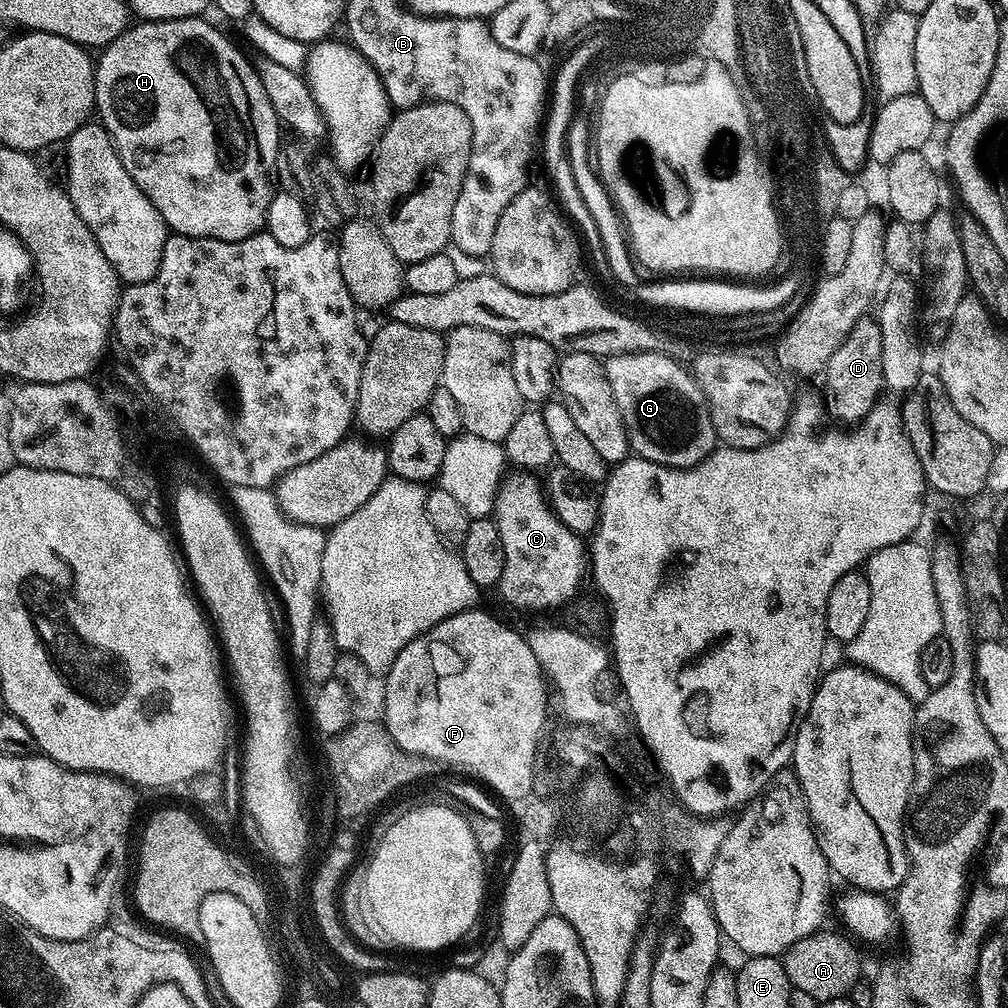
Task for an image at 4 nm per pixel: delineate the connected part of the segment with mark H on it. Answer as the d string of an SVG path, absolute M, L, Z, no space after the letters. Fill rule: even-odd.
M204 18L191 20L150 20L136 22L125 30L114 42L110 42L99 53L96 65L96 106L99 123L112 136L118 158L122 158L122 166L134 178L134 182L150 198L150 202L162 214L169 229L181 236L207 236L210 240L245 240L254 236L264 228L266 210L274 195L274 173L276 160L282 149L280 132L282 125L276 116L274 106L270 106L270 98L266 98L266 90L260 81L260 73L252 64L215 28L207 24Z

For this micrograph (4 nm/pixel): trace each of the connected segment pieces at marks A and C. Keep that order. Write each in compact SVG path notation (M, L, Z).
M821 930L794 942L794 946L790 946L782 957L793 988L808 991L818 1002L845 999L861 979L857 945L848 940L843 940L836 932Z
M512 475L501 483L494 509L504 555L498 593L506 603L530 612L540 612L543 608L563 609L577 595L576 587L586 576L585 541L557 519L535 475Z

